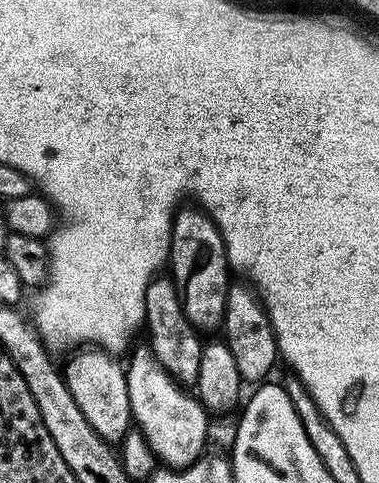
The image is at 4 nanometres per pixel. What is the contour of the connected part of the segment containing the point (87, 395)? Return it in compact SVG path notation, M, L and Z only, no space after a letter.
M81 351L77 357L73 358L65 369L65 380L77 407L81 407L81 415L89 419L89 427L101 435L108 445L112 447L122 446L127 434L132 432L133 422L130 409L129 387L127 386L127 377L124 368L119 367L118 363L110 354L103 351Z

